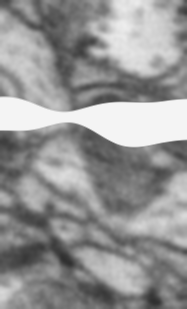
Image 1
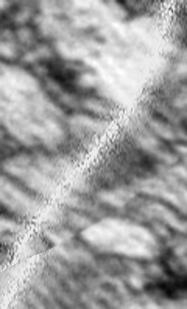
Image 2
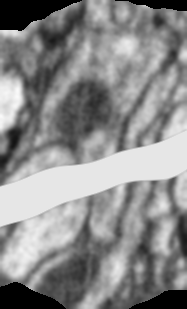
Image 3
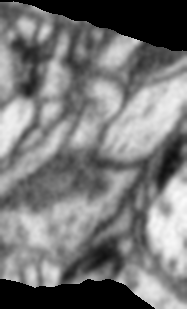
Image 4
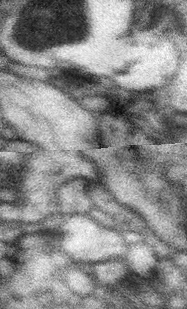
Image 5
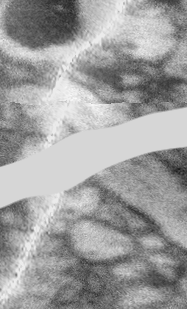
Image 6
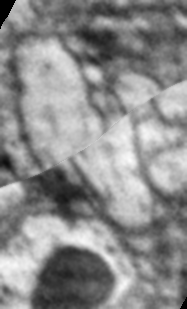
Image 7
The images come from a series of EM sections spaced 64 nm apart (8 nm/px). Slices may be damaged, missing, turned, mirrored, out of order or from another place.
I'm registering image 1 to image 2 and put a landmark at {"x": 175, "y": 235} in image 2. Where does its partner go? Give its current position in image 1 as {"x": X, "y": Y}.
{"x": 159, "y": 269}

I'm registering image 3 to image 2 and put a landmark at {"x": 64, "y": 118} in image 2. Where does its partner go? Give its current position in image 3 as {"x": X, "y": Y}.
{"x": 36, "y": 156}

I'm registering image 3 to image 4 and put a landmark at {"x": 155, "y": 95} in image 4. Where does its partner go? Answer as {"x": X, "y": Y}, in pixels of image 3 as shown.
{"x": 57, "y": 237}

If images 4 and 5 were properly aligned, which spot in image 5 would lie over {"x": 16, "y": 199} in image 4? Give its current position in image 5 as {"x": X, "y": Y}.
{"x": 169, "y": 221}

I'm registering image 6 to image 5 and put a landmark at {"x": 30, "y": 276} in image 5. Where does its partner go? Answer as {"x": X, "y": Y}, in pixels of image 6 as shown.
{"x": 44, "y": 283}

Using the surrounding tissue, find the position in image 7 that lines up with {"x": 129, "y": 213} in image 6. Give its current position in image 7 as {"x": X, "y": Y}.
{"x": 97, "y": 104}

